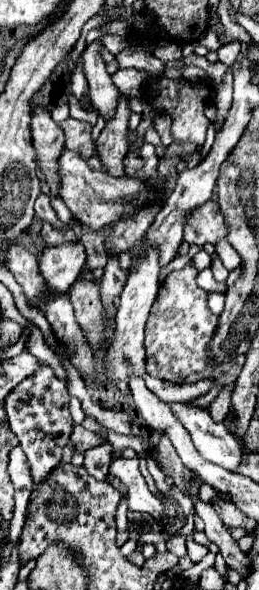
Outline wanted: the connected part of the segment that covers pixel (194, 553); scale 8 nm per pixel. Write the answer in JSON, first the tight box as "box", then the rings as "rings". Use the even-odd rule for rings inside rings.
{"box":[186,536,209,563],"rings":[[[186,536],[187,554],[194,563],[198,563],[209,552],[209,549],[194,541],[191,536]]]}

